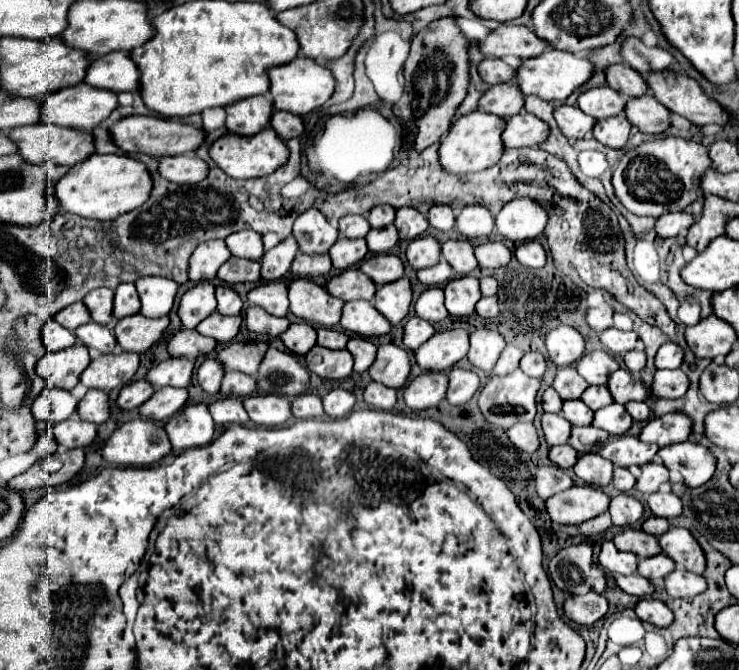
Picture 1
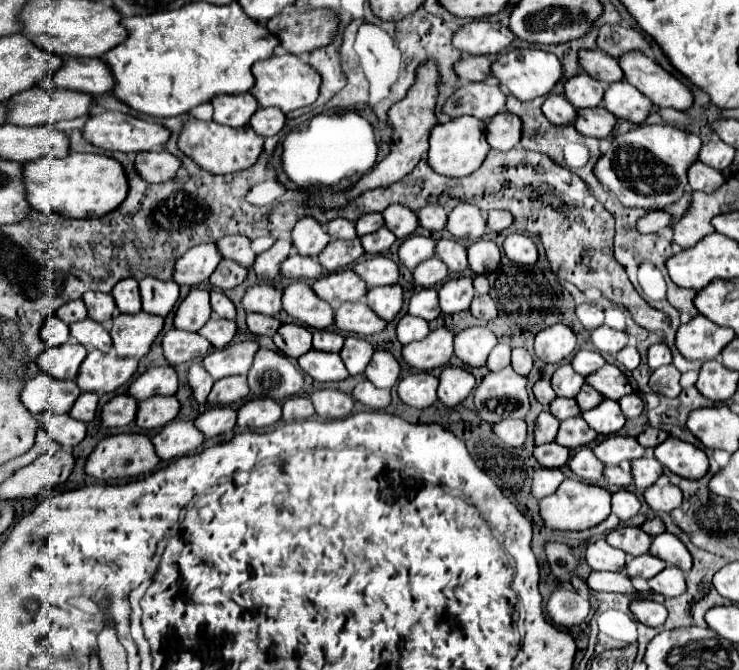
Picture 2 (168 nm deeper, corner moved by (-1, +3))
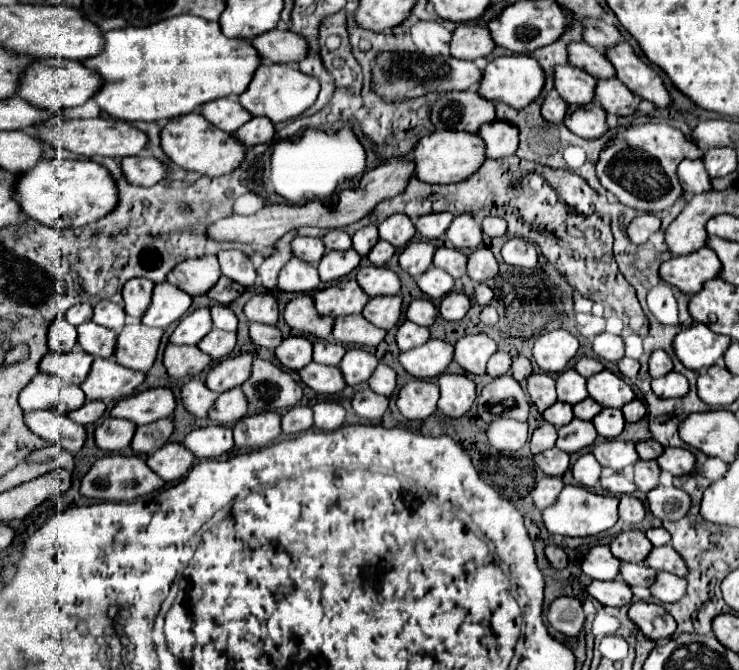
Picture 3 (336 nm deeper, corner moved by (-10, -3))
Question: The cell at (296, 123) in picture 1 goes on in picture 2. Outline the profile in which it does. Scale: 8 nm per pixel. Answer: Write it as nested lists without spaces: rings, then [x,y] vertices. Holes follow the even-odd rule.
[[[259,108],[251,120],[249,126],[255,130],[255,134],[267,138],[267,136],[275,136],[285,124],[285,114],[275,110],[275,108]]]

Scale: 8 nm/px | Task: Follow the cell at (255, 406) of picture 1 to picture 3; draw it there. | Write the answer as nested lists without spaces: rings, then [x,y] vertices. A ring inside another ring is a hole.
[[[260,412],[244,416],[234,424],[236,448],[262,448],[282,434],[282,416],[278,412]]]

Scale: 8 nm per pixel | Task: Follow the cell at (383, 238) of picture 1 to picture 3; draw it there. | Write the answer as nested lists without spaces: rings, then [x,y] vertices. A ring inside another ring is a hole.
[[[380,240],[372,250],[370,250],[370,254],[368,254],[368,260],[372,262],[372,264],[376,264],[376,266],[384,266],[392,256],[394,256],[394,246],[392,244],[388,244],[386,240]]]

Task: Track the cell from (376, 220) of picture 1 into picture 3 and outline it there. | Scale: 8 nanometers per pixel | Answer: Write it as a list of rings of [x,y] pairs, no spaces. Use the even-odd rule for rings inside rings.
[[[370,224],[370,226],[364,226],[364,228],[360,228],[354,236],[352,236],[352,248],[356,250],[356,252],[360,252],[362,256],[366,256],[368,252],[370,252],[370,248],[378,242],[378,228],[374,226],[374,224]]]

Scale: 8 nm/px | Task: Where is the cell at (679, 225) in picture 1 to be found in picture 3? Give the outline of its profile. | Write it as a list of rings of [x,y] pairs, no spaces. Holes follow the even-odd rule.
[[[642,214],[632,220],[632,224],[628,226],[626,232],[634,244],[646,244],[650,234],[654,234],[658,230],[660,230],[660,218],[654,214]]]

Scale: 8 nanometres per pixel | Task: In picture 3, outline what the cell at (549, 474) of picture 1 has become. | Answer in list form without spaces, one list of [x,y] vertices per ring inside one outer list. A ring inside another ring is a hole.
[[[544,476],[544,478],[536,484],[536,488],[534,488],[534,492],[532,492],[534,504],[536,504],[540,510],[548,508],[550,504],[554,504],[554,502],[558,500],[558,494],[560,494],[562,488],[564,488],[564,482],[562,482],[560,478],[556,478],[556,476]]]

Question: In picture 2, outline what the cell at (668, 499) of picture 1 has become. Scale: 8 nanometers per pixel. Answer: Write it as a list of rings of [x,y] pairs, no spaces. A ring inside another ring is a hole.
[[[653,484],[645,490],[643,496],[645,496],[645,502],[649,504],[649,508],[655,512],[671,512],[681,506],[681,498],[683,498],[681,490],[673,484],[667,484],[663,488]]]

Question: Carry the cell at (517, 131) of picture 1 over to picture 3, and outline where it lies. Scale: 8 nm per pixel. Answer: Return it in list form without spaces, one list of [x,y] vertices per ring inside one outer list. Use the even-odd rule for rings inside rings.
[[[496,120],[492,124],[484,124],[484,128],[480,128],[478,134],[486,142],[488,158],[510,156],[518,150],[518,144],[520,144],[518,128],[514,124],[502,122],[502,120]]]

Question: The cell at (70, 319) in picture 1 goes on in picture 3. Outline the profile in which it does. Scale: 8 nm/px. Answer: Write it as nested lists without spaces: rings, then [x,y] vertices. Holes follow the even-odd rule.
[[[76,304],[66,312],[66,318],[72,326],[80,326],[80,324],[92,320],[92,306],[90,304]]]

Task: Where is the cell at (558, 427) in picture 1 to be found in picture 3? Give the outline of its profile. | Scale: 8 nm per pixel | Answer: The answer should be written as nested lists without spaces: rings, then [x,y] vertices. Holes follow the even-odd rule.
[[[544,422],[540,428],[536,428],[536,430],[534,430],[532,440],[530,440],[530,450],[532,450],[534,454],[544,452],[544,450],[548,450],[548,448],[552,448],[552,446],[554,446],[556,438],[558,438],[556,426],[554,426],[554,424]]]

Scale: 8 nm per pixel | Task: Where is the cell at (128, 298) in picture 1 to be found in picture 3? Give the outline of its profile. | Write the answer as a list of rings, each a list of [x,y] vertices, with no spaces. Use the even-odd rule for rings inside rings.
[[[132,278],[132,280],[128,280],[128,284],[124,284],[122,298],[126,302],[124,310],[128,316],[138,318],[138,320],[144,316],[148,304],[150,304],[152,288],[154,288],[154,282],[146,280],[146,278]]]

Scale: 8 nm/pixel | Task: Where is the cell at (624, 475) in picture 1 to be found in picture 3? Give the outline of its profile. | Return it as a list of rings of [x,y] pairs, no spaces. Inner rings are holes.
[[[614,472],[614,474],[608,476],[608,478],[602,478],[600,484],[602,484],[604,490],[608,490],[608,492],[614,494],[614,496],[634,494],[634,490],[636,490],[636,484],[630,482],[630,480],[626,480],[626,478],[624,478],[622,474],[618,474],[618,472]]]

